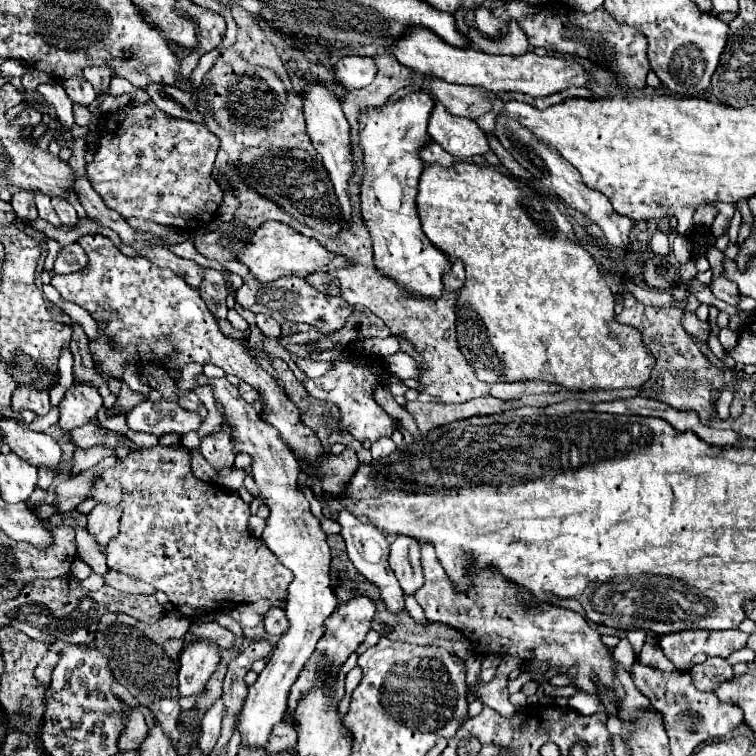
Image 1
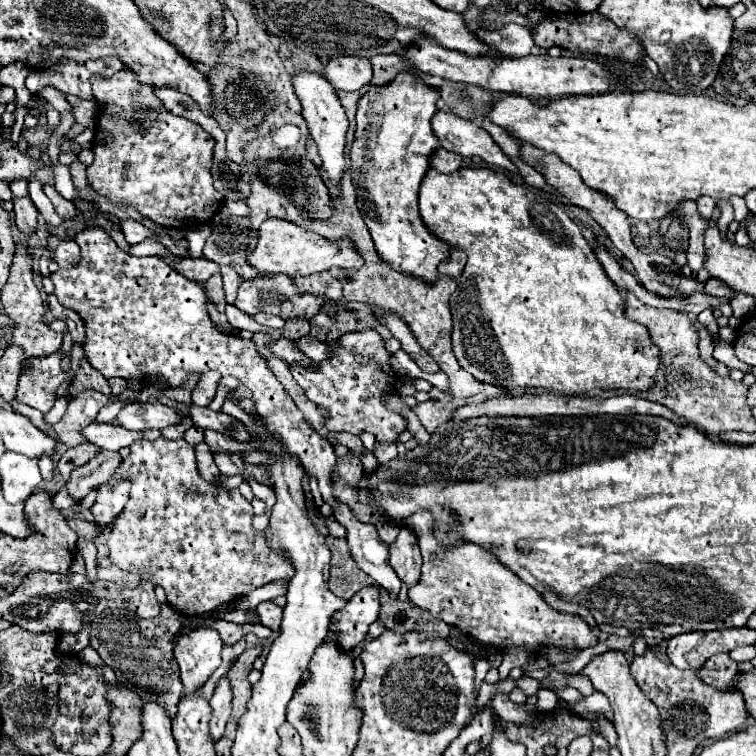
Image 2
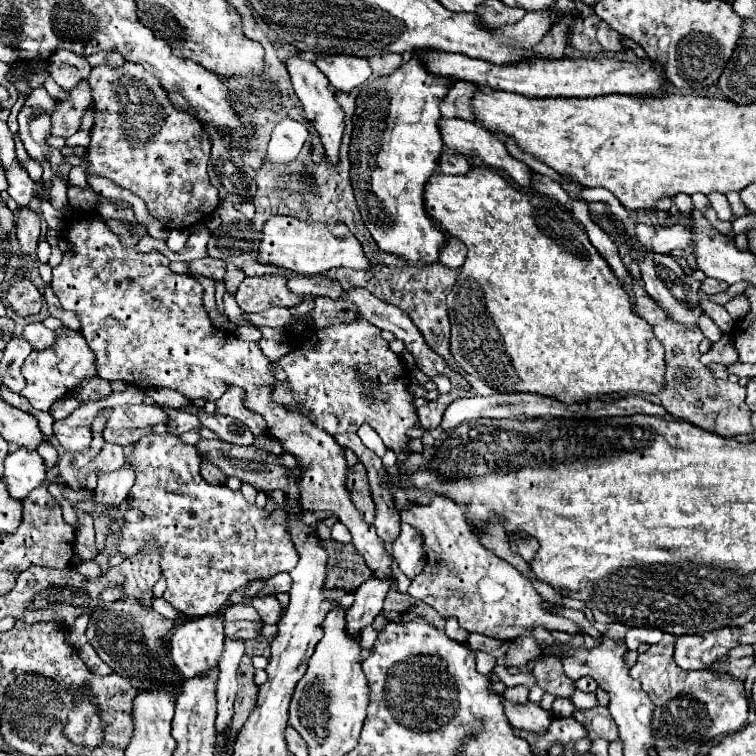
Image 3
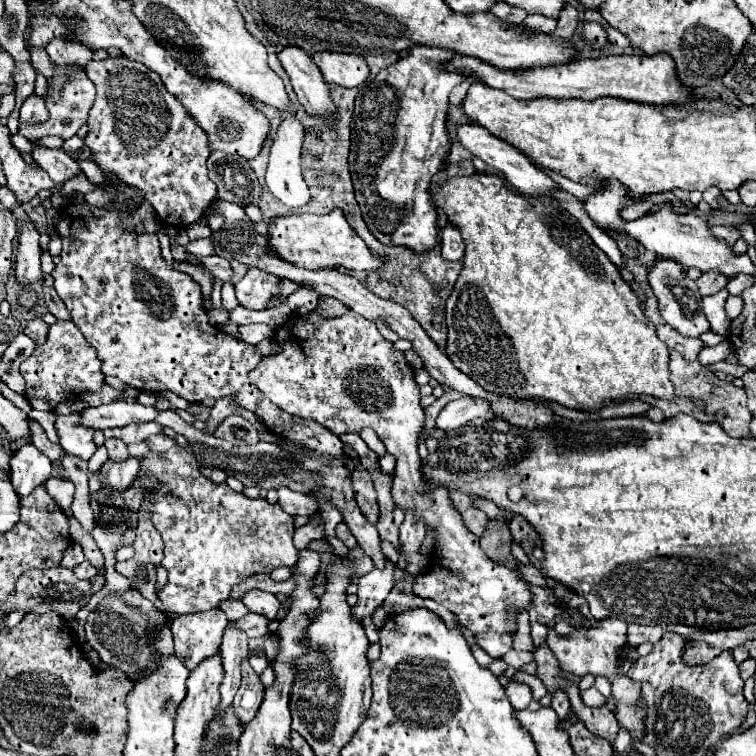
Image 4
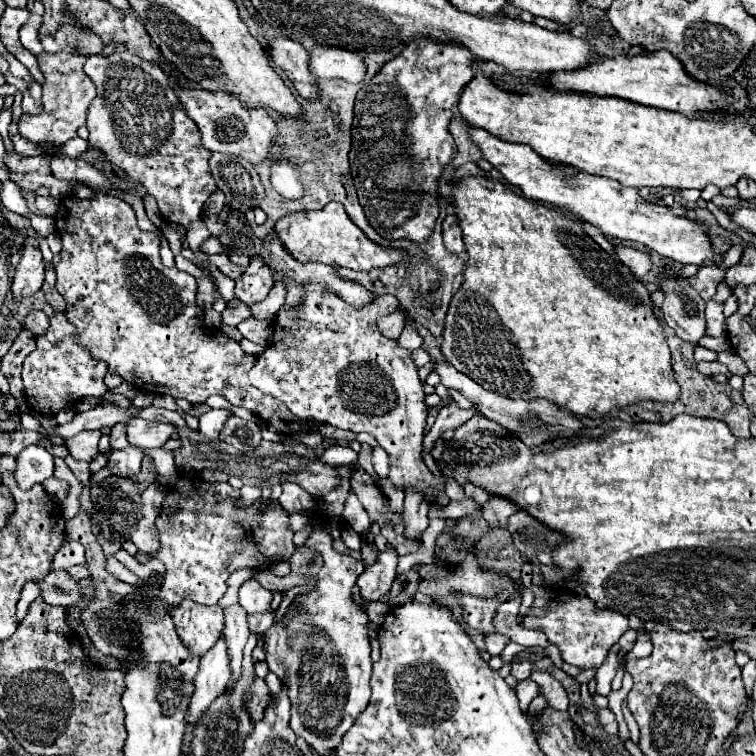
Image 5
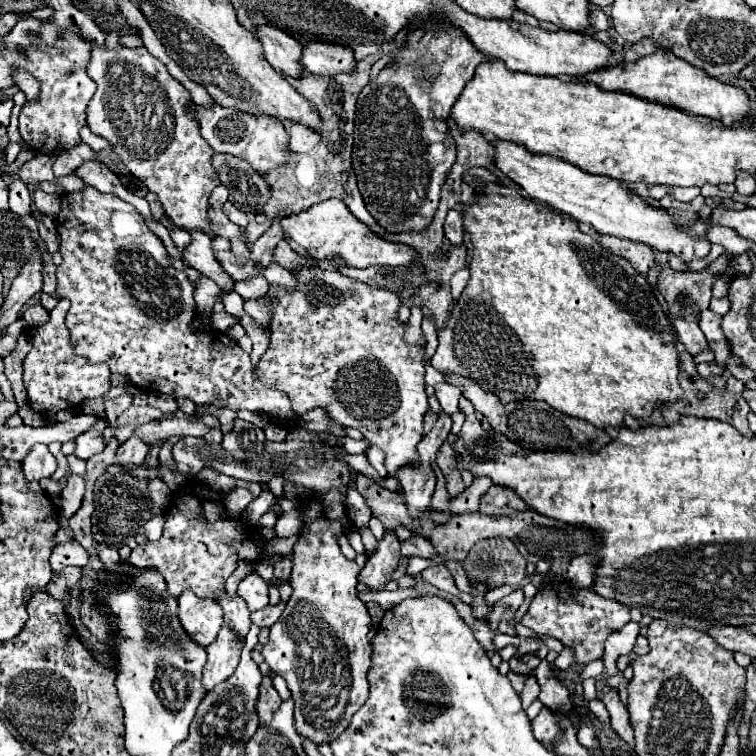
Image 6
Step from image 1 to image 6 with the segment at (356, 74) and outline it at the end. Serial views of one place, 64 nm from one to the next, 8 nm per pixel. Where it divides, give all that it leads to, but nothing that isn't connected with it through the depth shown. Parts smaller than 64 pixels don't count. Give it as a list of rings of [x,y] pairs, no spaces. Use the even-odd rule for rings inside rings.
[[[310,42],[302,50],[302,66],[310,74],[330,78],[336,74],[354,72],[356,70],[356,58],[354,58],[354,50],[348,46]]]

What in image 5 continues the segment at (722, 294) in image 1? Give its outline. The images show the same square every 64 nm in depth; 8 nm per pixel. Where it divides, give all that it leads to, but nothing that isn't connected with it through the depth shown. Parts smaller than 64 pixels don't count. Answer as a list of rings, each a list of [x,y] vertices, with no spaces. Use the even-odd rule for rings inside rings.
[[[704,266],[696,276],[692,276],[688,282],[700,292],[704,300],[710,300],[716,294],[716,286],[724,280],[724,270],[718,266]]]

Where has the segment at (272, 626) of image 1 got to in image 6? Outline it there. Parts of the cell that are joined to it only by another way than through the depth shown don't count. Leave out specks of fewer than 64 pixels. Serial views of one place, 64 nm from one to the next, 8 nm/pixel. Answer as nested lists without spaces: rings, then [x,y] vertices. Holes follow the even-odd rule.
[[[252,572],[238,584],[238,596],[244,598],[250,612],[256,612],[268,606],[268,584]]]

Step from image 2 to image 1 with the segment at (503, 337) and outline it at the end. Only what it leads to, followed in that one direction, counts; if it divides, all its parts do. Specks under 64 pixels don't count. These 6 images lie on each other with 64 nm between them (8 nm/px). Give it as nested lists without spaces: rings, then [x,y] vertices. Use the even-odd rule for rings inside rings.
[[[456,162],[450,168],[438,166],[438,164],[426,164],[424,172],[420,176],[418,184],[418,216],[422,222],[422,230],[426,238],[448,256],[448,260],[462,260],[466,268],[466,286],[458,294],[458,306],[456,306],[456,330],[458,330],[458,346],[462,354],[468,358],[468,362],[474,366],[476,376],[482,382],[520,382],[520,380],[546,380],[552,384],[560,384],[566,390],[594,390],[594,388],[638,388],[642,386],[654,368],[654,356],[644,348],[640,332],[636,328],[618,324],[614,320],[614,296],[598,272],[598,266],[594,258],[576,242],[574,230],[568,222],[568,218],[558,210],[554,202],[554,196],[546,190],[534,188],[522,178],[512,178],[492,166],[476,166],[472,162]]]

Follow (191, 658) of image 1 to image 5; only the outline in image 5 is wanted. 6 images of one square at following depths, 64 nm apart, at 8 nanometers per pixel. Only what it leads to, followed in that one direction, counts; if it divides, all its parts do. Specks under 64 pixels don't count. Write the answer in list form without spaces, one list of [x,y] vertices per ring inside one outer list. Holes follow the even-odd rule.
[[[184,600],[172,612],[172,620],[180,642],[198,658],[216,644],[224,628],[224,612],[220,606],[202,606],[192,600]]]

